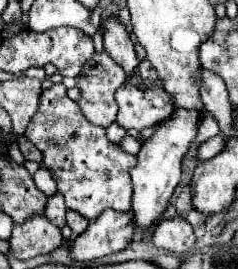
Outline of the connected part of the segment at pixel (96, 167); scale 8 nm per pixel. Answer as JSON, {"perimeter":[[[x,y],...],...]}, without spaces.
{"perimeter":[[[63,83],[43,91],[39,111],[29,121],[25,135],[43,153],[43,165],[51,171],[57,191],[65,197],[67,209],[81,213],[89,221],[99,217],[105,209],[129,211],[133,195],[129,169],[135,163],[135,155],[111,143],[103,127],[93,127],[85,121],[79,105],[67,97]]]}

